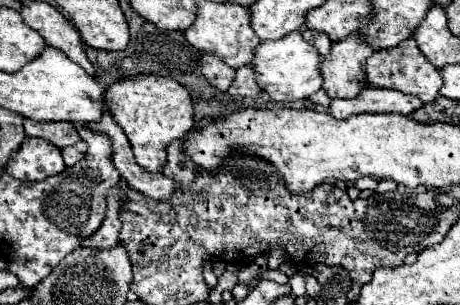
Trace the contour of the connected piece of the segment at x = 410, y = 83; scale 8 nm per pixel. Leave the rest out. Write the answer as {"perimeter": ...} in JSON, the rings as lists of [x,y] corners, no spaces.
{"perimeter":[[[410,37],[392,49],[382,49],[382,51],[376,51],[374,55],[368,57],[366,83],[372,87],[396,89],[396,91],[418,97],[422,103],[430,103],[432,99],[436,99],[438,89],[442,87],[442,77],[440,77],[440,71],[420,53],[418,45]]]}

